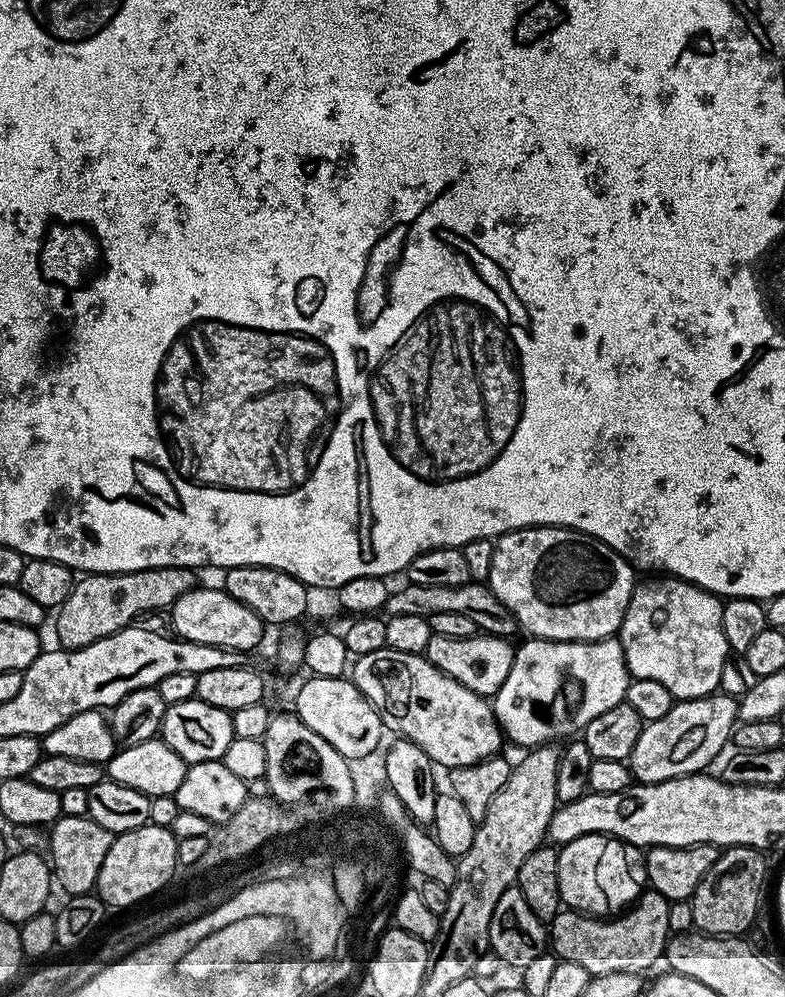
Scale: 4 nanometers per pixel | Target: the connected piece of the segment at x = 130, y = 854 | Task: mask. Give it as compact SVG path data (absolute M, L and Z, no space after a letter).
M146 823L129 832L121 832L113 839L110 854L98 870L95 891L109 909L128 908L139 900L155 894L168 884L168 879L178 869L176 845L178 838L171 828L163 828L154 823Z

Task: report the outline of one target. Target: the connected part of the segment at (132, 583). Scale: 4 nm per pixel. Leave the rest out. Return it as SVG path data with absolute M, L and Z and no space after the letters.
M147 568L145 572L97 572L77 579L72 592L58 607L56 636L64 650L90 646L102 638L129 627L135 616L151 608L167 609L191 588L197 587L197 573L191 568Z

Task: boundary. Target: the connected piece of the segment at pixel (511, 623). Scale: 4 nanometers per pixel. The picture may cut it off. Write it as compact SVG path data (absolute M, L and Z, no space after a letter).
M469 582L458 586L422 586L421 584L405 583L389 595L383 606L388 616L398 614L418 614L419 616L433 616L434 614L466 614L470 622L476 624L481 633L489 636L515 637L518 625L514 614L502 606L502 602L492 593L491 588L484 582Z

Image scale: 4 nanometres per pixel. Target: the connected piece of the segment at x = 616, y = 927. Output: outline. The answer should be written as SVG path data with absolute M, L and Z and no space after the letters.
M651 890L641 892L639 900L631 905L623 914L611 918L585 916L583 912L561 910L550 922L550 948L559 959L575 962L588 972L589 977L618 974L619 972L635 972L644 974L655 960L663 957L664 949L668 947L670 933L670 901L662 894Z

